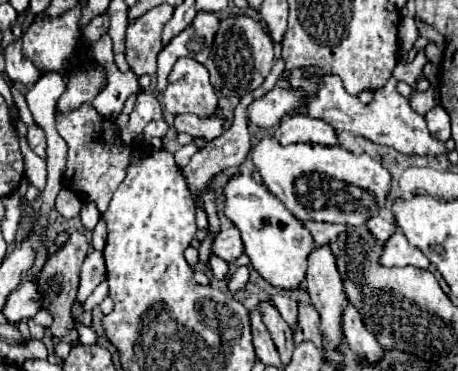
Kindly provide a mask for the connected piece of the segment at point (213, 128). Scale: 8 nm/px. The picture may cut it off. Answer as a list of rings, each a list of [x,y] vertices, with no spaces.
[[[175,115],[175,131],[185,131],[191,137],[211,141],[223,133],[223,121],[197,115]]]

